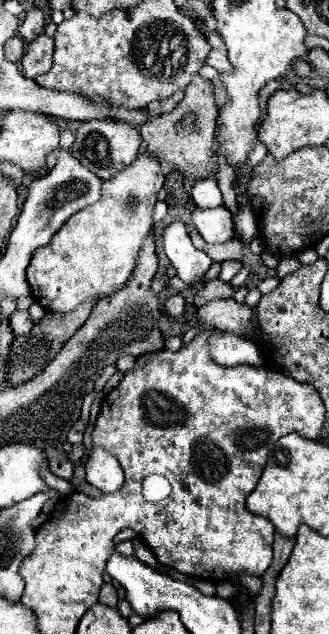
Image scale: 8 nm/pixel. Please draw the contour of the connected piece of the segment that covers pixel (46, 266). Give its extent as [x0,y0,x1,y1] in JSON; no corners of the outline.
[27,156,165,312]

